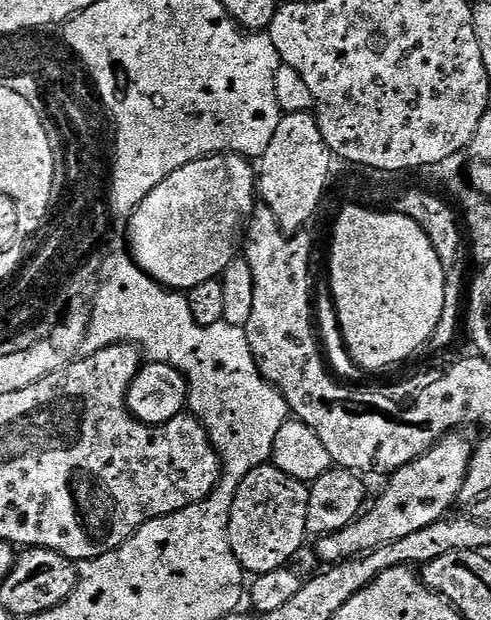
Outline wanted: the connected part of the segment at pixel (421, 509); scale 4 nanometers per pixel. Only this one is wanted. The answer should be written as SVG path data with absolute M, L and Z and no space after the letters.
M464 434L446 435L430 451L420 455L413 463L400 467L388 476L385 492L351 525L331 535L322 535L316 540L317 555L325 565L340 563L342 559L354 559L366 551L399 541L419 529L427 529L435 521L450 514L449 506L458 500L461 486L467 477L469 462L473 456L474 444L464 439Z

